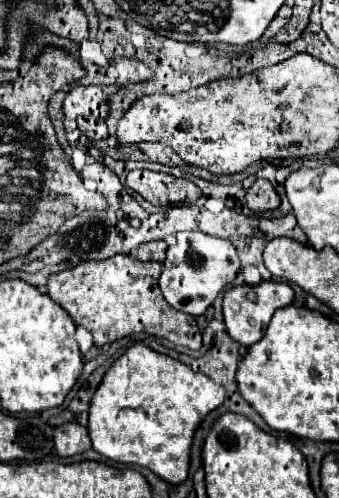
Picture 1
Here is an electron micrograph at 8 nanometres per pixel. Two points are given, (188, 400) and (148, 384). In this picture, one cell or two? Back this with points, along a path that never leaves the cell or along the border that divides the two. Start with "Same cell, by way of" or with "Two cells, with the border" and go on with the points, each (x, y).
Same cell, by way of (165, 393)

